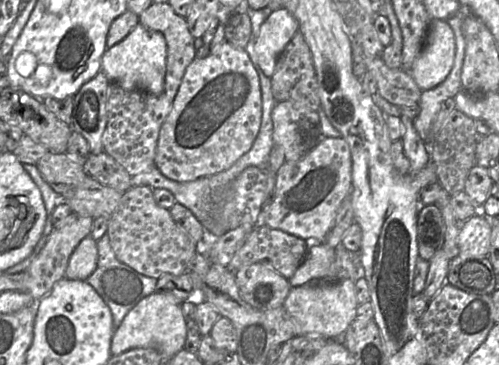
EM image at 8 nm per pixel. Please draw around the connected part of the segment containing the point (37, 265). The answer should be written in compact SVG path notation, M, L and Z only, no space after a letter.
M77 213L70 214L60 228L53 229L47 238L45 246L32 261L25 272L25 293L28 293L34 301L38 301L46 296L53 286L65 278L65 271L71 254L77 245L92 230L94 219L88 216L81 216Z

